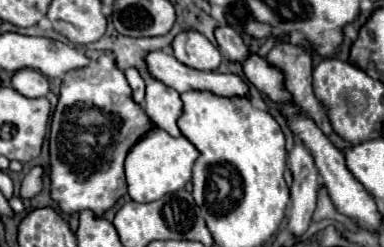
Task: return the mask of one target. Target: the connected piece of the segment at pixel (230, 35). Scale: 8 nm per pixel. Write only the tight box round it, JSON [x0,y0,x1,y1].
[215,25,249,63]

